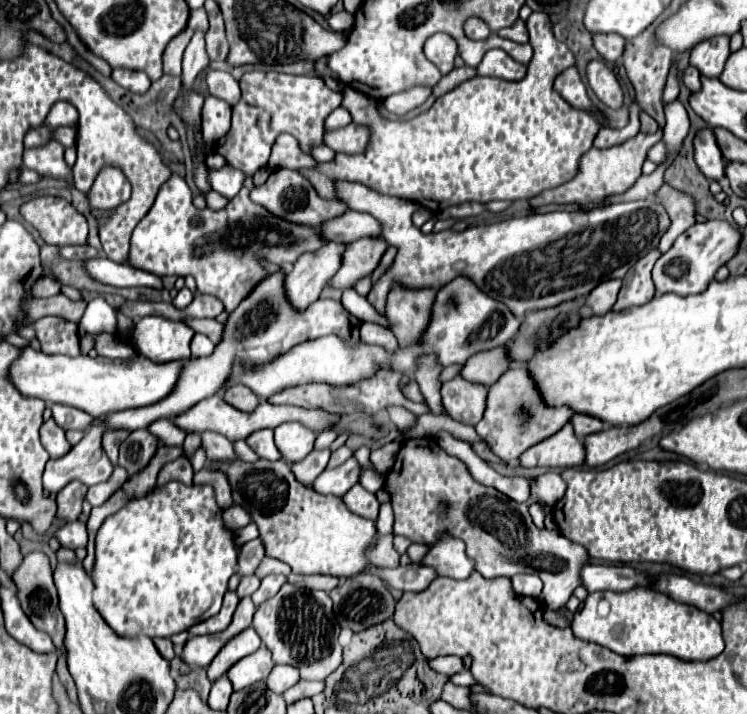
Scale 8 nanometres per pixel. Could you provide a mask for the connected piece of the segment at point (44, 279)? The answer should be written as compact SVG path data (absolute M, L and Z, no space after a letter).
M44 274L44 276L40 276L40 278L36 280L36 284L34 284L34 288L32 288L32 294L38 296L38 298L50 298L50 296L54 296L54 294L60 292L60 286L62 286L60 280Z

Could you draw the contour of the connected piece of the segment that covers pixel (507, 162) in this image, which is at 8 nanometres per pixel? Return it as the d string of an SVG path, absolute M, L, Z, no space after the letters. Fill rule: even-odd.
M532 12L526 20L526 28L530 34L530 46L534 48L526 78L518 82L506 82L500 78L474 76L436 98L430 110L418 114L412 120L386 120L376 110L374 100L354 88L344 88L342 106L350 110L352 122L370 128L370 142L366 150L362 154L336 154L332 162L318 162L316 170L310 168L298 172L314 184L316 192L320 192L320 198L324 200L336 200L336 180L360 182L374 192L416 202L432 212L462 202L528 200L538 196L542 190L556 188L572 180L578 168L578 158L590 150L592 140L596 138L602 124L596 114L570 106L552 88L554 76L558 76L564 68L574 66L574 54L554 38L550 16L546 12Z

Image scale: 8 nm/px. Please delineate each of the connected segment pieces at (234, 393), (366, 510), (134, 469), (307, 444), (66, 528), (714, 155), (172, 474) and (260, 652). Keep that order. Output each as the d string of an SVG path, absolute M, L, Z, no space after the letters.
M236 384L236 386L230 386L224 396L222 396L228 404L232 404L234 408L242 410L242 412L252 412L256 406L258 406L258 398L254 396L254 392L250 392L250 388L242 386L242 384Z
M360 484L352 486L344 496L342 496L346 508L350 508L350 512L358 514L358 516L364 516L364 518L370 518L370 520L376 520L378 518L378 500L372 492L364 490Z
M148 430L130 432L130 436L120 444L120 458L118 464L126 468L128 478L144 470L158 448L158 438L152 436Z
M288 422L288 424L280 424L274 430L276 448L282 454L282 458L290 464L306 458L314 448L314 440L316 434L308 432L308 428L302 428L302 424Z
M74 520L74 522L66 522L58 528L56 538L60 540L62 548L86 548L88 542L88 534L86 534L86 524L82 520Z
M702 128L694 136L694 160L702 174L710 180L724 178L726 162L722 158L722 152L716 146L714 132L710 128Z
M180 456L178 460L166 464L166 466L160 470L160 474L158 474L158 486L164 486L164 484L168 484L168 482L172 482L172 480L180 480L182 484L190 486L190 484L192 484L192 474L194 474L194 472L192 472L190 462L188 462L184 456Z
M258 648L256 652L238 660L234 668L228 670L228 678L234 690L242 690L254 682L264 680L272 668L274 668L274 662L270 660L270 652L266 652L266 648Z

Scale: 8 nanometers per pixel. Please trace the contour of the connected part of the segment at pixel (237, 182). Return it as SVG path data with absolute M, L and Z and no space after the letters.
M229 165L227 168L220 170L212 170L210 172L210 184L212 190L220 192L226 198L234 198L238 194L238 190L242 188L242 182L246 179L246 175Z

